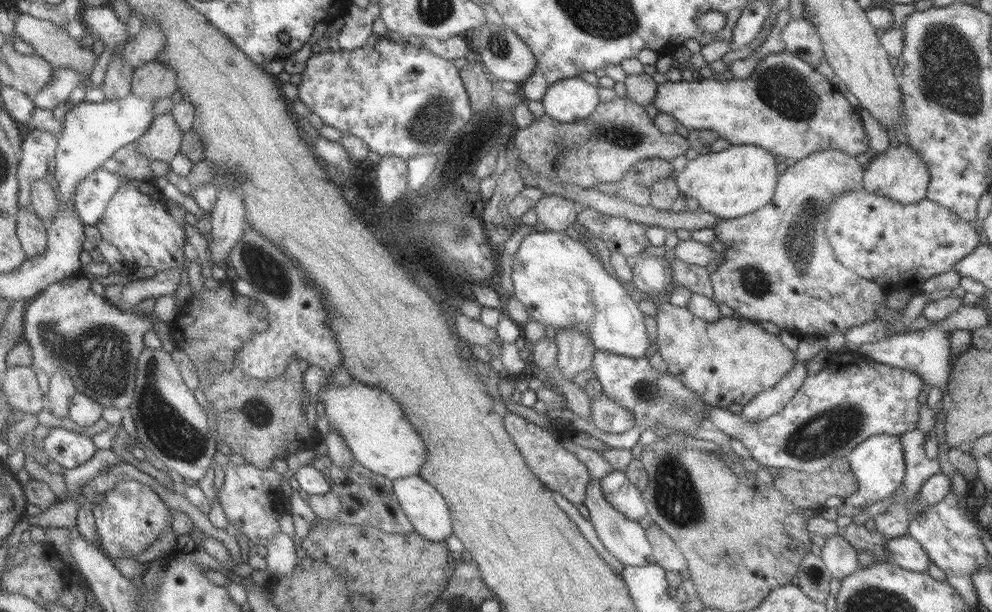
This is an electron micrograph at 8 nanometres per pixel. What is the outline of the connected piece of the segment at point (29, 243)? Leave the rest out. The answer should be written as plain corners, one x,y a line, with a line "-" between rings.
29,206
18,209
15,232
25,258
33,258
45,250
47,240
44,221

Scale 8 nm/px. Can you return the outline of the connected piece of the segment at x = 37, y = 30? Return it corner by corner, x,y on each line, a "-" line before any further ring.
19,13
13,26
18,40
32,46
34,54
46,60
53,68
71,67
85,78
90,74
96,56
91,49
79,46
78,39
48,21

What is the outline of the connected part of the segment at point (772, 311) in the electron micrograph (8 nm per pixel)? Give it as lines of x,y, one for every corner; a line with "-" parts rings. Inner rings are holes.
837,149
822,150
817,152
810,152
807,156
796,160
791,166
786,166
783,174
778,176
774,196
770,198
767,204
764,204
758,210
747,213
746,215
730,218
719,219
717,224
713,225
713,232
715,233
715,240
723,242
724,250
722,254
724,259
717,265
716,269
710,273
710,285
713,291
713,300
718,304
726,304
734,312
734,316
739,316
741,319
747,319
752,322
759,322
766,320
778,326
780,330
786,330
789,334
797,336
798,338
804,336
815,335
818,338
825,337
834,332
844,334
853,326
865,324
869,320
873,320
876,316
877,307
884,302
887,293
876,282
861,278
855,272
845,268
836,258
833,249
830,247
827,238
825,238
825,226
827,222
826,210
840,194
849,192
850,190
862,189
862,180
864,173
864,165
855,161
855,157
845,154
843,151

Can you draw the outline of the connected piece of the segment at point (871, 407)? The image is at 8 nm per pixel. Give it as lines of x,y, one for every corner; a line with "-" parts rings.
869,362
867,366
856,363
827,364
814,375
807,375
795,394
784,407
773,416
759,423
745,423
725,408
705,406
703,424
713,426
731,438
738,440
749,451
753,460
761,467
792,469
805,473
819,473
829,467
835,459
847,457
849,452
863,440
874,435
901,435
917,429
917,395
921,389
930,389
920,376
902,368
893,368
878,362

